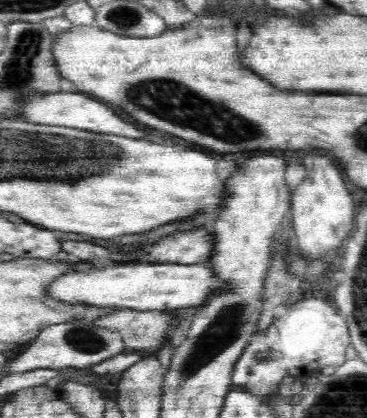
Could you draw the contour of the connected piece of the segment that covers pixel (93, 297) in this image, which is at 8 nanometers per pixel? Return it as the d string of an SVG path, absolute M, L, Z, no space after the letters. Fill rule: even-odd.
M96 265L96 267L104 267L104 273L80 273L80 277L62 277L48 287L48 296L54 300L72 302L72 304L86 303L152 311L152 309L198 307L214 293L228 289L228 281L220 280L220 277L216 276L210 267L204 267L204 265Z

